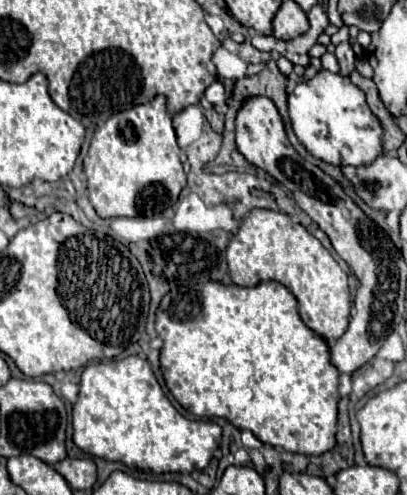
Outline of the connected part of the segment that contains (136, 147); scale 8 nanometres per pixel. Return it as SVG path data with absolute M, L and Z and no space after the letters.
M157 96L147 104L113 114L113 118L95 130L83 166L89 200L101 218L151 218L173 206L187 180L179 162L179 146L165 98Z

